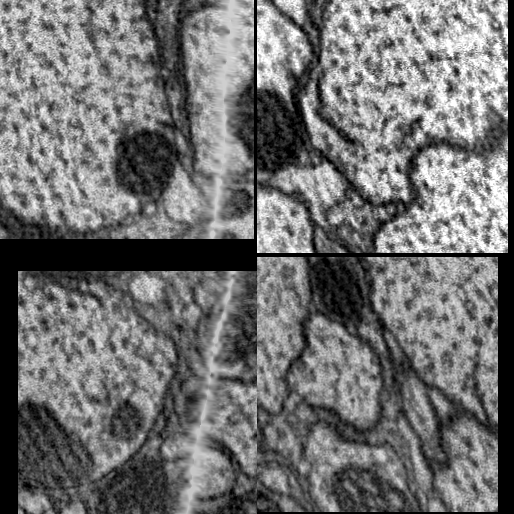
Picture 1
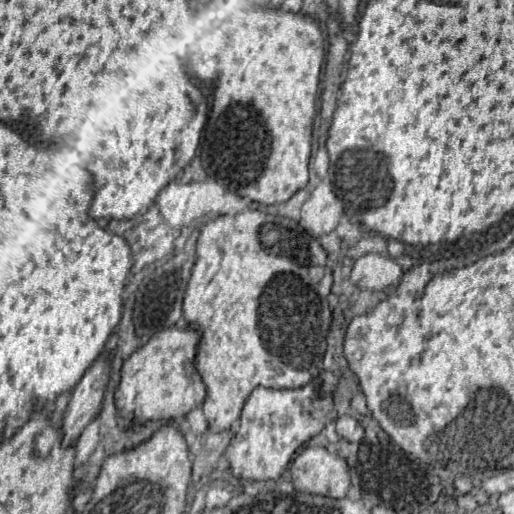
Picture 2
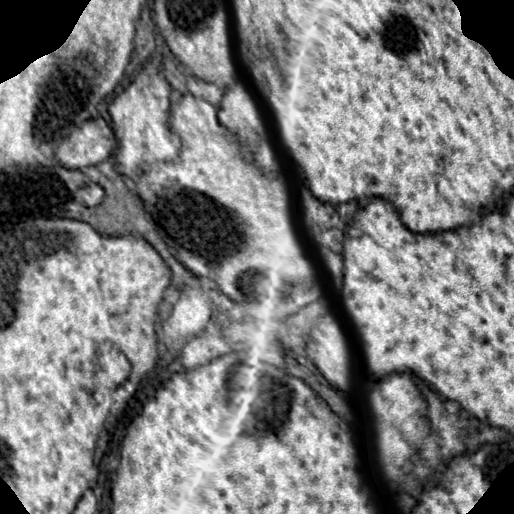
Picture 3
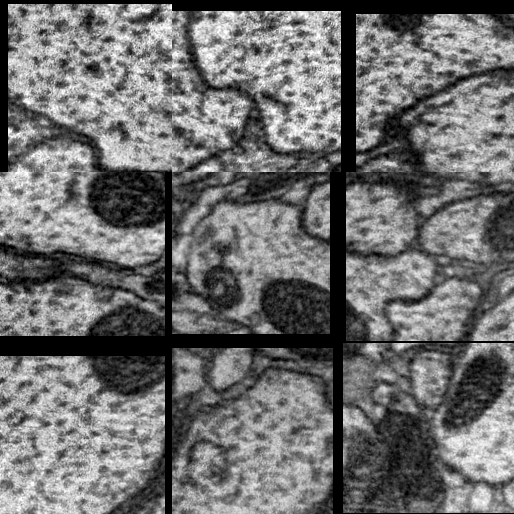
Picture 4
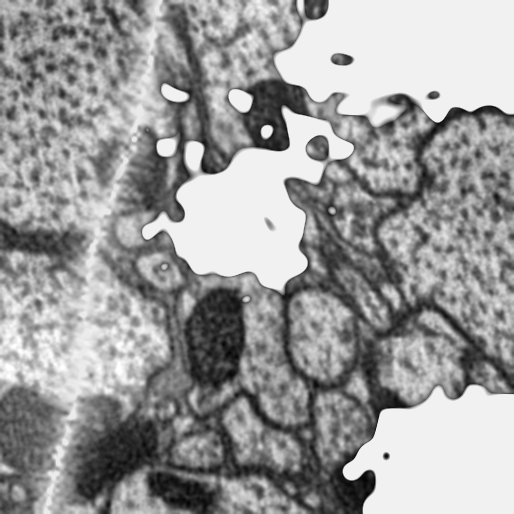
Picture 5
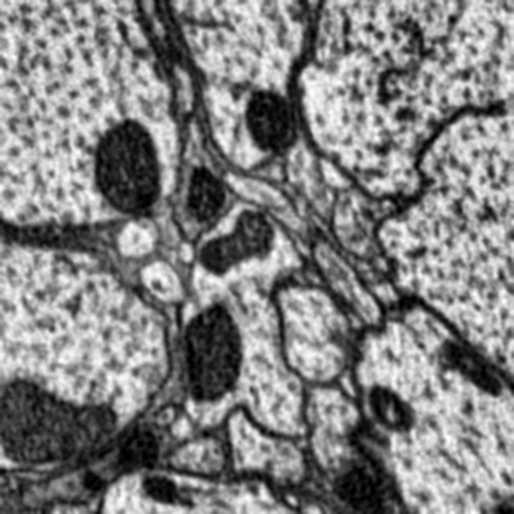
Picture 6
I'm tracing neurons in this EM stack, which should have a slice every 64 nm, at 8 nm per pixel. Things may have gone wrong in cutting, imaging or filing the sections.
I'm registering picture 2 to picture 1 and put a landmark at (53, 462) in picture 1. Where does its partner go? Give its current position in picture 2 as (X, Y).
(471, 445)

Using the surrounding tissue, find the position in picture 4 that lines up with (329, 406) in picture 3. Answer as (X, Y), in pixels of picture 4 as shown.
(96, 282)

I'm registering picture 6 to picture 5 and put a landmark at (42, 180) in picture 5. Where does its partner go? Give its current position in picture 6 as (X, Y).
(44, 173)

